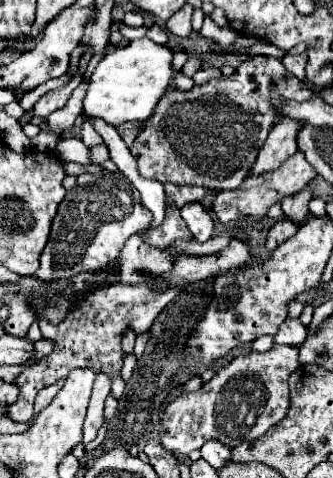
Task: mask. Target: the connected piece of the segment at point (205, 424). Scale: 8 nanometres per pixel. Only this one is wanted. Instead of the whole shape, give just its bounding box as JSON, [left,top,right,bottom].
[161,345,299,455]

